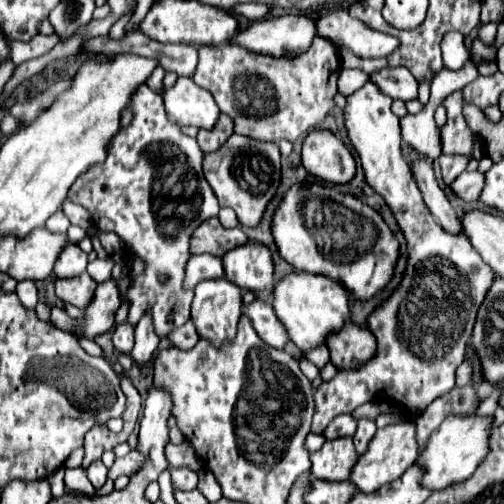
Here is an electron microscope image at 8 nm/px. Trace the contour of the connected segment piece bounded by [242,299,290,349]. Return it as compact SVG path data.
M256 299L254 303L244 305L242 313L246 313L250 317L256 333L262 337L264 343L268 343L274 349L284 349L286 347L290 337L288 337L288 331L284 329L284 325L278 321L272 305Z

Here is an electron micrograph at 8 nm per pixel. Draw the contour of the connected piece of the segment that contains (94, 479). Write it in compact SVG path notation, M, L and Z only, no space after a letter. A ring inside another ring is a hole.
M100 459L88 467L88 479L94 487L102 487L106 483L106 473L108 473L108 469L104 467L104 463Z

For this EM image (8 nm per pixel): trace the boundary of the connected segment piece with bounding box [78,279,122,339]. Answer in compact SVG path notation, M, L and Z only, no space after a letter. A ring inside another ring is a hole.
M114 279L102 281L96 289L92 305L86 307L86 319L78 321L82 327L82 337L94 339L100 333L106 333L114 325L116 311L120 307L120 289Z

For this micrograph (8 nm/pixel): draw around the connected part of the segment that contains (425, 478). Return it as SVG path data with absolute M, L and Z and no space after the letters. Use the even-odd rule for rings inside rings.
M480 415L446 417L418 455L416 463L424 469L420 485L428 491L442 491L460 481L466 481L476 471L476 465L480 465L480 461L484 459L484 453L488 453L490 423L492 417L480 417Z

